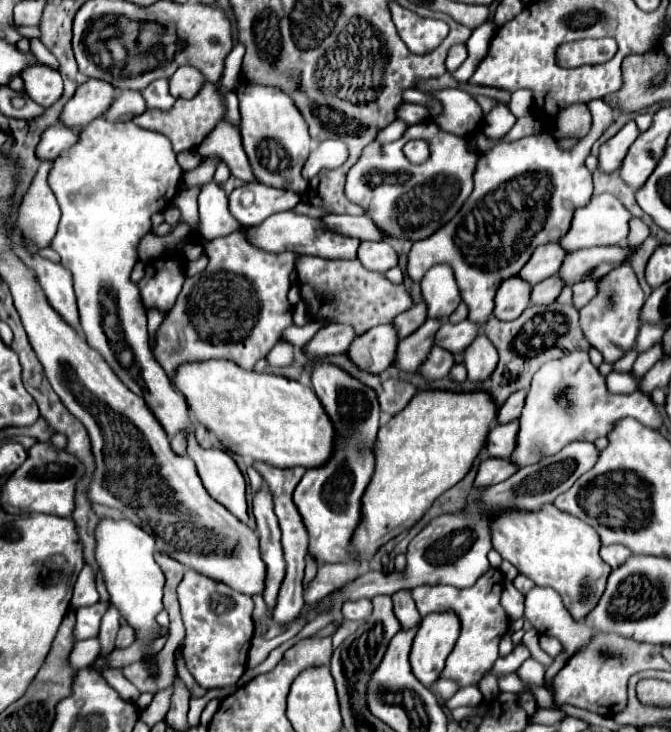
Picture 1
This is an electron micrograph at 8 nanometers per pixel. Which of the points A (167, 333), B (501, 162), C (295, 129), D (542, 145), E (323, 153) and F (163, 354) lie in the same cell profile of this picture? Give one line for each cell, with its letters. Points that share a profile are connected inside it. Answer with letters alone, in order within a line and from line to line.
A F
B D
C
E

